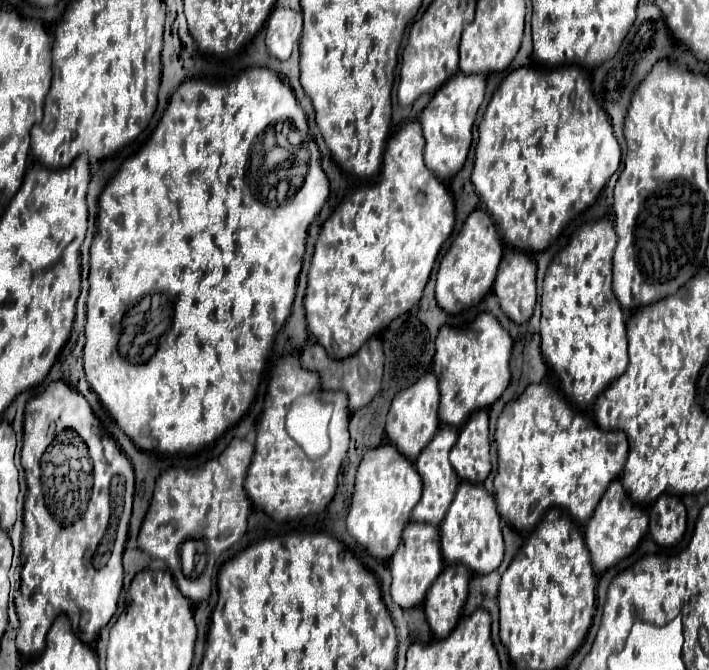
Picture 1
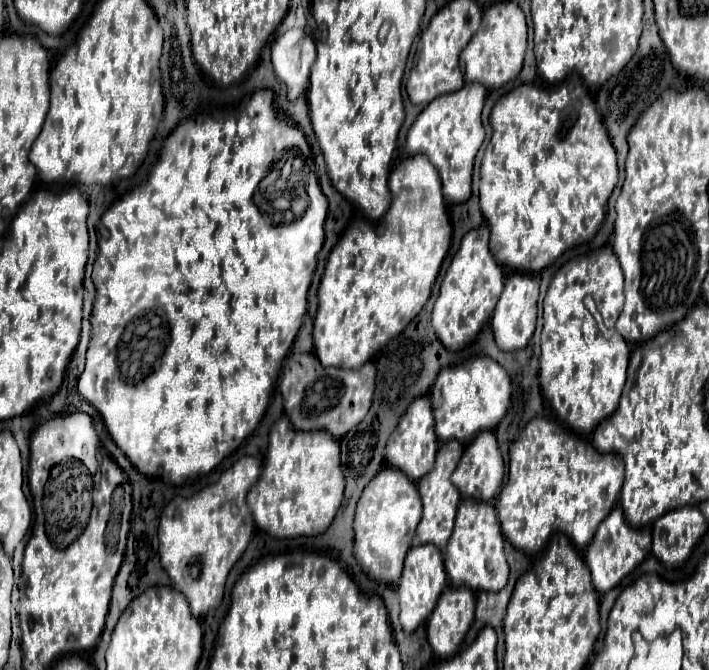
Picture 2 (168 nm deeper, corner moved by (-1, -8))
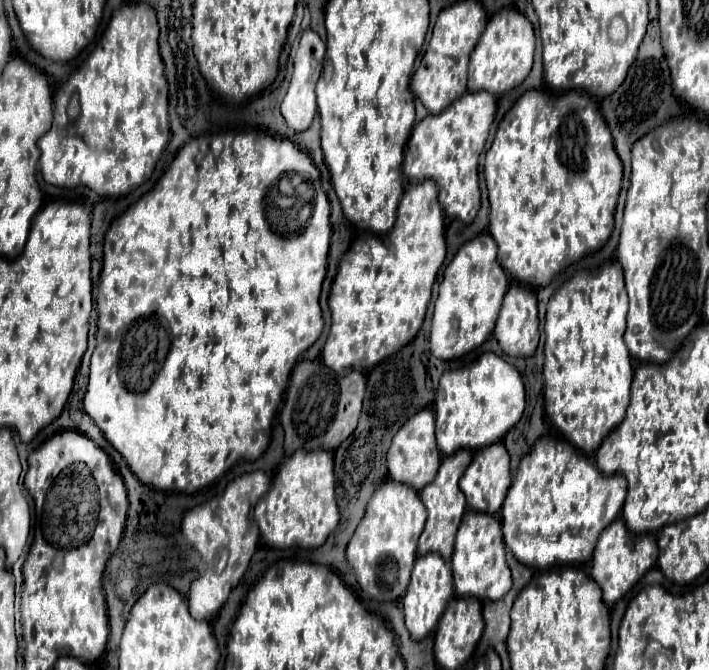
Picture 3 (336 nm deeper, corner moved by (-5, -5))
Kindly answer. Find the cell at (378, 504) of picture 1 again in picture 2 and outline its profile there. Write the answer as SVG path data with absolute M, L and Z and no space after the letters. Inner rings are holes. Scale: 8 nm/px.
M385 466L369 486L365 486L365 494L361 494L357 512L355 512L355 542L353 556L357 558L361 570L375 582L397 584L403 572L403 560L407 550L411 548L413 534L421 520L421 498L417 494L415 482L409 482L405 474Z

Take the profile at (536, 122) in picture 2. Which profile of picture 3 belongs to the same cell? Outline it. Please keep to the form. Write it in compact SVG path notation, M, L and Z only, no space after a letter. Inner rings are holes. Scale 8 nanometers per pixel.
M531 89L527 93L523 93L515 105L507 111L507 115L503 117L503 121L499 123L497 135L493 139L491 149L485 153L485 167L483 167L483 175L487 181L487 191L489 191L489 203L491 203L491 213L489 213L489 233L493 235L499 253L497 259L501 263L501 267L505 271L509 271L513 277L517 277L519 281L529 283L531 287L541 287L547 285L561 269L565 269L567 265L571 265L573 261L581 259L583 255L601 249L605 245L605 241L609 239L611 231L613 231L613 213L615 213L615 205L617 205L617 197L621 191L621 179L623 179L623 167L621 167L621 159L617 159L615 147L613 147L613 137L609 135L609 127L597 107L597 103L593 101L591 95L585 95L585 91L567 91L561 95L551 95L539 89Z

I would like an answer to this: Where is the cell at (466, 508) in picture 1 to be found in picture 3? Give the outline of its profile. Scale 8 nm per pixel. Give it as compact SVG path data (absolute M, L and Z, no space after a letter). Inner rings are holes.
M467 511L461 521L461 531L457 531L457 543L451 557L451 569L455 577L455 595L459 597L477 597L477 599L501 599L511 587L511 569L505 561L505 543L501 533L501 523L495 515L481 511Z

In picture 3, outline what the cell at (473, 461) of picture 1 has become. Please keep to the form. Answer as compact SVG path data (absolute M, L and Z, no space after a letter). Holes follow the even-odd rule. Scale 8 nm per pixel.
M493 443L493 447L485 447L481 451L473 453L473 461L465 469L465 475L461 477L461 491L467 497L467 505L473 511L487 511L487 513L497 513L507 489L511 485L511 471L509 471L509 453L503 447L503 443Z

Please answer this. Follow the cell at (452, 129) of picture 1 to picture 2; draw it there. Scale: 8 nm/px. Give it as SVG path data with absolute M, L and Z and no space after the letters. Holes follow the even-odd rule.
M465 84L461 90L453 94L443 94L435 98L425 110L417 116L407 134L405 154L417 156L425 154L429 162L437 168L443 194L447 204L463 204L471 196L471 170L477 150L485 140L485 128L481 122L481 110L485 104L487 88L481 84Z

